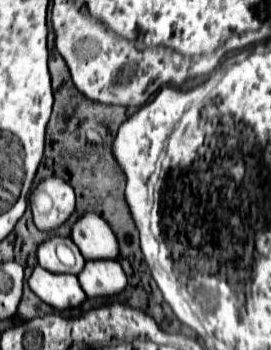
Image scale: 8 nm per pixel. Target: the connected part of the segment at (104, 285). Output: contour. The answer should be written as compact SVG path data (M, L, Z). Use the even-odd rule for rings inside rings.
M88 260L78 280L90 298L114 296L126 286L126 274L116 260Z

